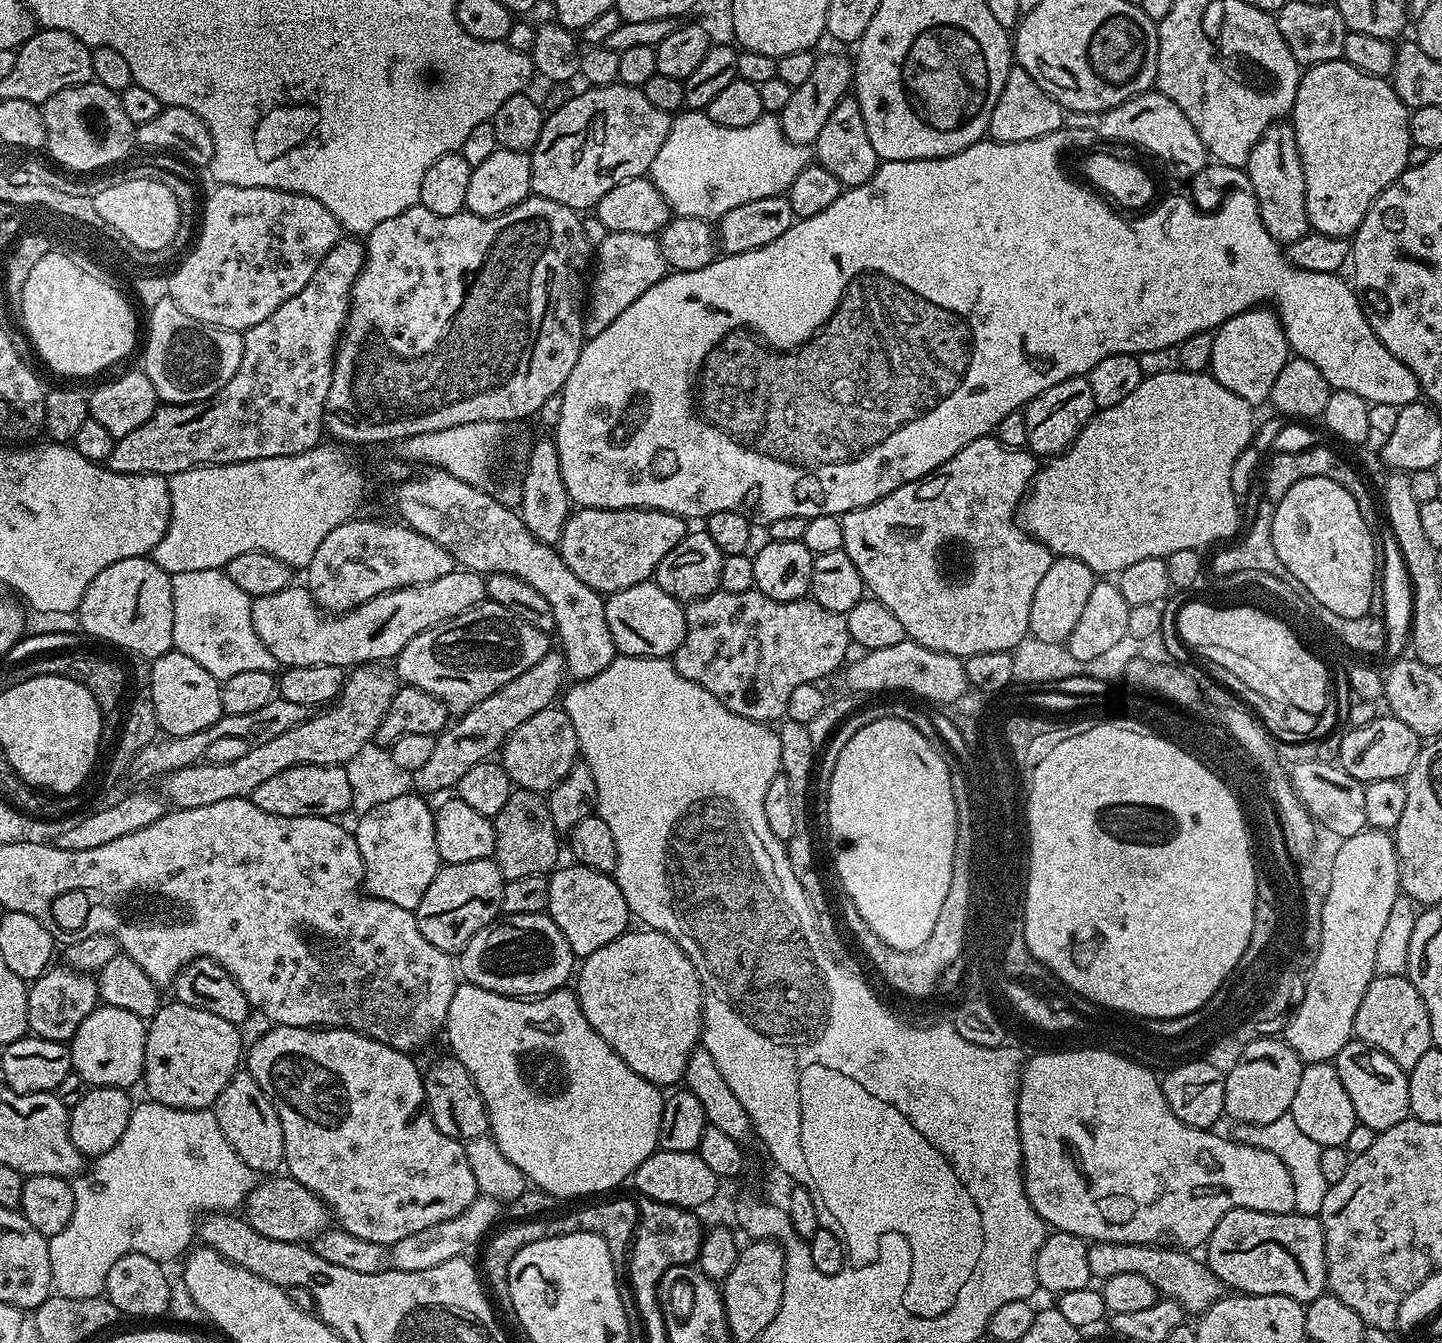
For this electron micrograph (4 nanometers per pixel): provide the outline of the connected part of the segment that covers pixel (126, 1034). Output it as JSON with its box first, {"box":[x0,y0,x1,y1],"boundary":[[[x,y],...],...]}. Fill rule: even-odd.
{"box":[72,1006,145,1089],"boundary":[[[98,1006],[72,1035],[73,1069],[90,1086],[131,1089],[131,1084],[139,1085],[144,1075],[145,1035],[145,1021],[130,1010]]]}

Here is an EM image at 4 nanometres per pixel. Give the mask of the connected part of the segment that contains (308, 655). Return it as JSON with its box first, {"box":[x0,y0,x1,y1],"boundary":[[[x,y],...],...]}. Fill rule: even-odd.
{"box":[252,570,486,670],"boundary":[[[453,570],[450,574],[442,574],[442,578],[434,578],[429,584],[415,584],[409,588],[395,588],[392,592],[383,592],[370,598],[349,612],[336,615],[329,614],[316,604],[315,598],[308,593],[307,587],[289,586],[278,590],[278,594],[266,594],[255,597],[252,601],[252,617],[254,618],[254,634],[262,638],[262,646],[274,654],[277,665],[284,668],[294,666],[338,666],[345,670],[361,664],[388,662],[404,649],[406,642],[426,630],[439,624],[453,620],[458,614],[470,610],[476,604],[486,600],[486,580],[479,572]]]}

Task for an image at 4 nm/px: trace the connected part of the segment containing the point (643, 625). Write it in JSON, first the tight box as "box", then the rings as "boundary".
{"box":[605,582,686,657],"boundary":[[[655,582],[635,584],[626,590],[611,593],[605,599],[606,622],[610,626],[610,638],[621,656],[671,657],[682,646],[686,626],[685,605],[676,600]]]}

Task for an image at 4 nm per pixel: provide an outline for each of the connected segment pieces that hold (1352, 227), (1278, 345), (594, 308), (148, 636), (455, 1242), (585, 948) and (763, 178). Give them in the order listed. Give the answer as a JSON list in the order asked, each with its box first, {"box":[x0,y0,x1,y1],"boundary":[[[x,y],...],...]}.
[{"box":[1290,58,1413,238],"boundary":[[[1343,58],[1331,60],[1330,62],[1322,62],[1321,64],[1313,64],[1301,75],[1298,94],[1294,98],[1294,106],[1290,113],[1290,123],[1292,128],[1296,131],[1296,145],[1300,151],[1302,170],[1306,178],[1306,214],[1308,215],[1308,223],[1311,231],[1348,238],[1356,233],[1358,226],[1362,226],[1362,218],[1366,218],[1370,206],[1374,206],[1374,202],[1380,195],[1382,195],[1382,193],[1403,174],[1404,169],[1408,167],[1408,151],[1411,150],[1413,145],[1412,135],[1408,129],[1409,115],[1410,110],[1398,98],[1398,94],[1385,77],[1366,74],[1362,70],[1358,70],[1354,66],[1347,64]]]},{"box":[1210,306,1289,406],"boundary":[[[1257,306],[1246,309],[1242,314],[1234,314],[1234,318],[1215,329],[1210,375],[1247,404],[1259,406],[1271,397],[1274,381],[1289,358],[1288,339],[1280,317],[1271,307]]]},{"box":[584,232,668,338],"boundary":[[[609,232],[603,242],[596,246],[594,252],[593,278],[588,282],[585,301],[584,334],[591,338],[602,334],[614,318],[621,316],[633,302],[656,284],[668,267],[661,253],[659,241],[642,234],[626,234],[625,232]]]},{"box":[78,556,174,658],"boundary":[[[148,556],[122,558],[114,566],[106,566],[86,590],[78,609],[81,629],[108,644],[117,644],[120,648],[129,648],[140,656],[155,658],[173,651],[174,634],[174,598],[172,597],[172,576],[160,569]]]},{"box":[390,1195,502,1272],"boundary":[[[477,1195],[474,1203],[468,1206],[462,1214],[446,1222],[434,1222],[434,1226],[426,1226],[426,1230],[406,1234],[406,1238],[398,1238],[398,1242],[390,1245],[391,1267],[398,1272],[431,1270],[433,1266],[442,1266],[442,1262],[450,1262],[450,1258],[464,1256],[467,1248],[474,1247],[476,1243],[479,1245],[493,1231],[492,1223],[495,1222],[499,1212],[501,1214],[502,1208],[497,1201],[488,1196]]]},{"box":[547,863,630,958],"boundary":[[[569,863],[569,868],[557,867],[548,876],[547,915],[562,930],[570,950],[577,958],[602,950],[606,942],[614,942],[624,932],[629,931],[630,913],[622,890],[618,890],[615,879],[609,873],[590,870],[585,864]]]},{"box":[650,110,809,222],"boundary":[[[684,110],[672,121],[670,134],[666,142],[662,142],[662,150],[658,150],[658,158],[654,158],[652,163],[650,179],[676,216],[693,216],[712,222],[734,210],[734,206],[787,193],[794,178],[798,178],[800,171],[809,163],[809,149],[790,142],[775,115],[762,115],[758,122],[750,122],[750,126],[727,128],[715,124],[703,111]]]}]

